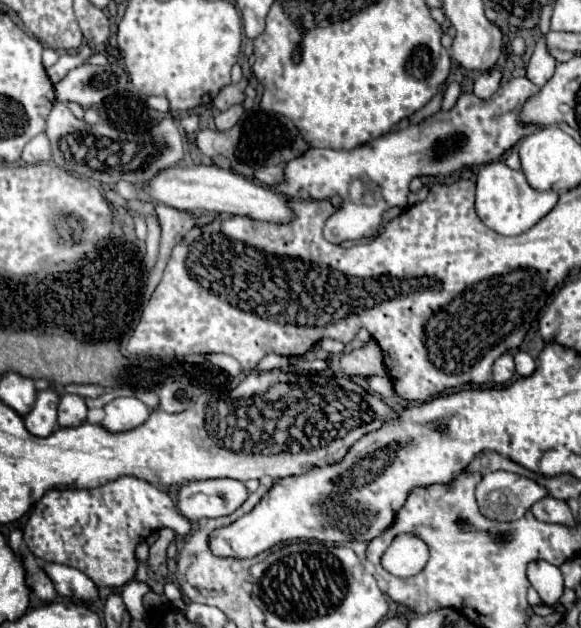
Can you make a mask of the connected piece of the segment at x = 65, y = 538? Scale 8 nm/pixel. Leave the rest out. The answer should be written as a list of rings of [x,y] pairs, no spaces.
[[[123,476],[115,482],[109,482],[105,486],[93,488],[93,490],[49,490],[33,508],[27,526],[25,526],[25,544],[27,548],[41,560],[45,562],[57,562],[65,566],[73,566],[87,574],[99,588],[111,588],[117,590],[123,584],[127,584],[131,578],[135,578],[135,570],[139,562],[135,560],[135,546],[149,538],[153,532],[159,528],[173,528],[179,538],[187,536],[191,532],[189,520],[185,520],[171,498],[151,486],[145,480],[133,478],[133,476]]]

